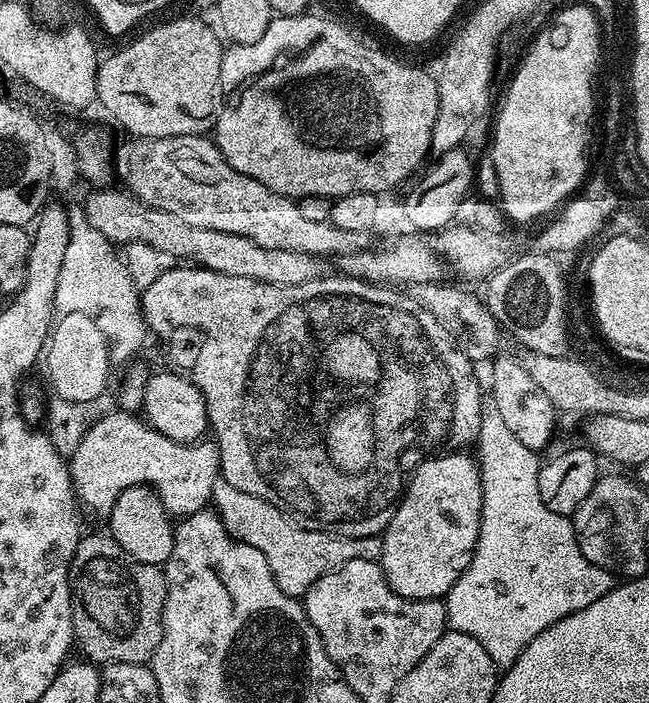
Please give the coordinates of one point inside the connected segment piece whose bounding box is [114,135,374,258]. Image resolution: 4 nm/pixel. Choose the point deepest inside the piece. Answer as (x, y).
(187, 176)

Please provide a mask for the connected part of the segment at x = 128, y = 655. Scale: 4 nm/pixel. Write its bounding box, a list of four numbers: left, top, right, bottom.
[68,535,166,666]

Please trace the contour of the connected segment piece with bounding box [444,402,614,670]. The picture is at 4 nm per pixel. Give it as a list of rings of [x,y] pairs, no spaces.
[[[491,402],[485,403],[480,409],[480,425],[478,426],[478,438],[474,445],[474,456],[480,466],[480,481],[482,482],[480,533],[478,534],[476,549],[472,552],[472,560],[448,592],[444,600],[444,609],[448,615],[448,628],[451,631],[465,632],[470,634],[470,638],[482,642],[482,650],[486,650],[486,654],[490,654],[490,658],[496,663],[497,669],[507,670],[510,666],[514,666],[514,662],[520,657],[522,650],[526,650],[526,646],[530,642],[534,642],[534,638],[538,638],[538,634],[542,634],[542,630],[554,626],[554,622],[558,622],[570,614],[590,606],[590,602],[598,602],[598,598],[602,598],[602,594],[606,594],[613,588],[614,576],[613,573],[607,572],[604,568],[594,566],[586,558],[586,554],[582,554],[582,550],[578,546],[575,523],[569,517],[554,514],[554,510],[546,510],[546,502],[542,502],[542,498],[538,494],[541,457],[536,457],[539,455],[533,449],[522,446],[522,442],[518,442],[518,438],[514,438],[513,432],[506,426],[502,414],[498,411],[498,406]]]

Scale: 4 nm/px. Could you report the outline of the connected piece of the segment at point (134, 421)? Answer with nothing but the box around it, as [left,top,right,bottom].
[68,410,220,522]

